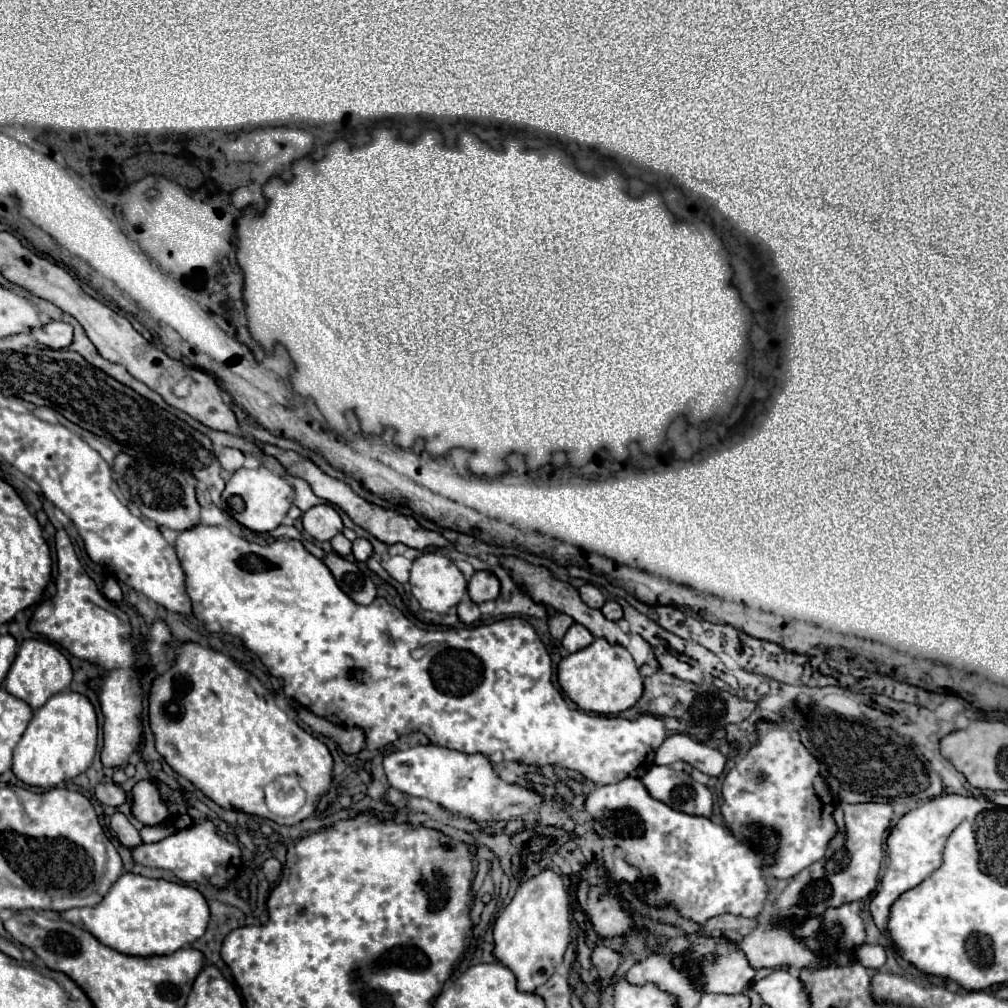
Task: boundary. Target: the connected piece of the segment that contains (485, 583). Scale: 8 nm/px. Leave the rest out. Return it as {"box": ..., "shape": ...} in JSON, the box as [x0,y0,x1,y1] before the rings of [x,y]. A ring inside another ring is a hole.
{"box":[467,572,499,604],"shape":[[[475,572],[469,580],[467,592],[475,604],[495,600],[499,596],[499,580],[491,572]]]}

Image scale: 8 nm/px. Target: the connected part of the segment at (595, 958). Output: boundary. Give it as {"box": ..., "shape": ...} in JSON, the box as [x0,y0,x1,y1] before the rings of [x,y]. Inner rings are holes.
{"box":[591,946,619,988],"shape":[[[597,946],[591,954],[591,962],[595,966],[595,970],[599,970],[599,978],[595,980],[595,984],[599,988],[605,988],[613,982],[613,976],[617,972],[617,966],[619,966],[619,954],[605,948],[605,946]]]}

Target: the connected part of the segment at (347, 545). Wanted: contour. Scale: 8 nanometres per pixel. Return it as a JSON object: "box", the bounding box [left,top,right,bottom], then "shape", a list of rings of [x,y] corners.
{"box":[331,534,351,556],"shape":[[[337,534],[333,540],[331,540],[331,546],[333,550],[339,554],[339,556],[347,556],[351,552],[351,542],[343,536],[343,534]]]}

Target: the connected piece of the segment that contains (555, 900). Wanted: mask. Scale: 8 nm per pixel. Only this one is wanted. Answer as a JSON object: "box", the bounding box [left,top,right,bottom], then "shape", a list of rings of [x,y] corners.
{"box":[493,870,571,994],"shape":[[[543,870],[539,876],[523,882],[509,906],[495,920],[493,938],[493,956],[515,972],[519,992],[531,994],[535,988],[545,984],[555,974],[555,968],[563,962],[563,954],[571,940],[569,894],[563,880],[553,870]]]}

